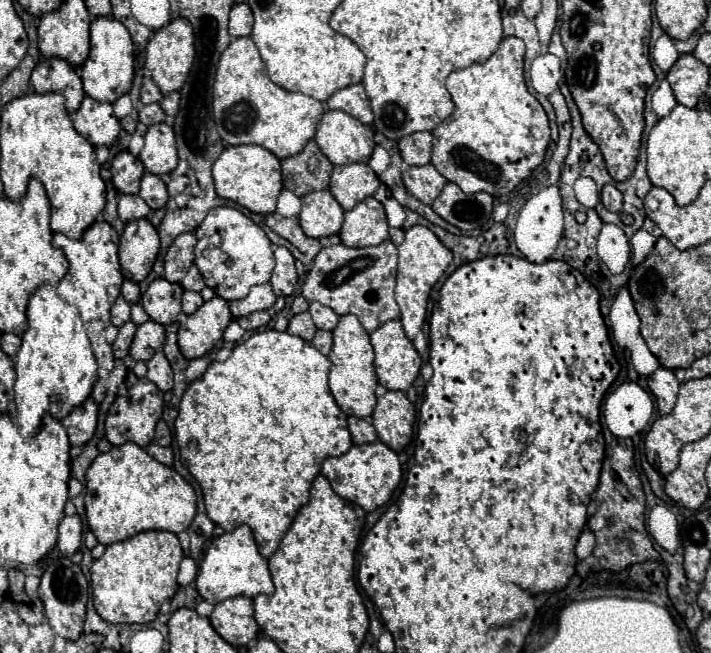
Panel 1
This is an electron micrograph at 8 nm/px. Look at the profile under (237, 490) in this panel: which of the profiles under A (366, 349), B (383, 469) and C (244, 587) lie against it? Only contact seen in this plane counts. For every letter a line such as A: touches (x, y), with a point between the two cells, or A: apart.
A: touches (330, 390)
B: touches (334, 456)
C: touches (252, 535)

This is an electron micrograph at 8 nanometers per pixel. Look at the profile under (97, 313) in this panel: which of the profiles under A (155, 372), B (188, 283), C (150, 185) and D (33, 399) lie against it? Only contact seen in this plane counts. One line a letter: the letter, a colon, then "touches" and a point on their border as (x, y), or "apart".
A: apart
B: apart
C: apart
D: touches (74, 307)

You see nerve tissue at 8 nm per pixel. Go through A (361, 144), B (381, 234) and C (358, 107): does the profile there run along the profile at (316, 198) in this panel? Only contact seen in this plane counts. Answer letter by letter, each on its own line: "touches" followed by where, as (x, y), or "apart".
A: apart
B: touches (342, 222)
C: apart

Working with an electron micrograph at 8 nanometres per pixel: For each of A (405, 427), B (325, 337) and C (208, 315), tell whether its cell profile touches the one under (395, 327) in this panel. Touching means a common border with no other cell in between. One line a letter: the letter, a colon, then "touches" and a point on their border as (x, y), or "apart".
A: touches (394, 389)
B: apart
C: apart

